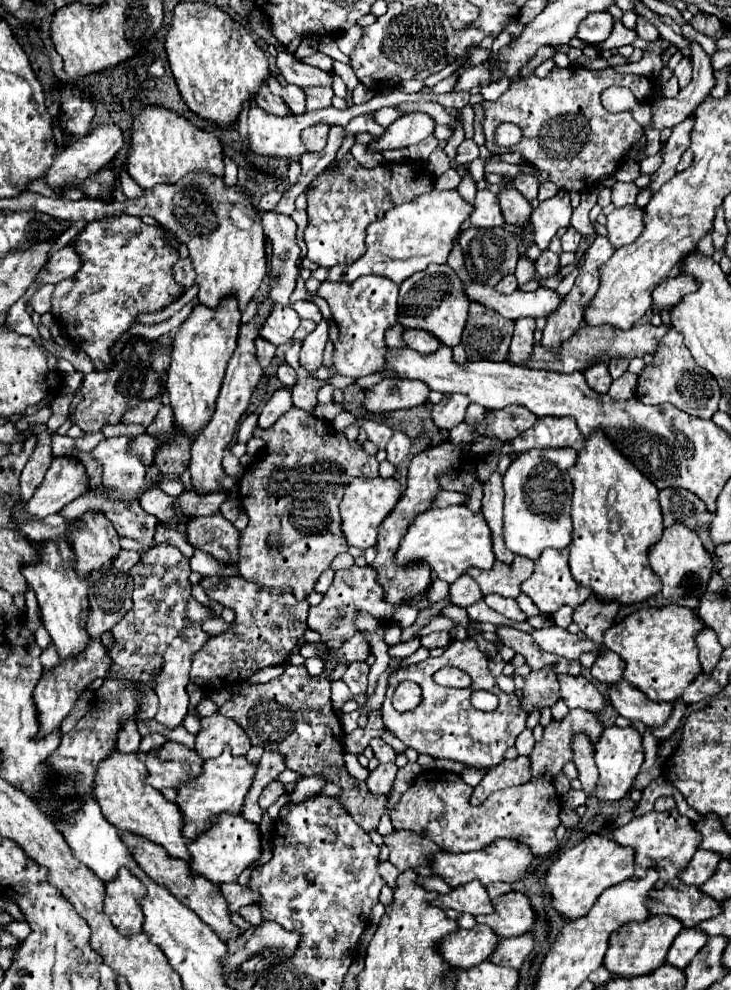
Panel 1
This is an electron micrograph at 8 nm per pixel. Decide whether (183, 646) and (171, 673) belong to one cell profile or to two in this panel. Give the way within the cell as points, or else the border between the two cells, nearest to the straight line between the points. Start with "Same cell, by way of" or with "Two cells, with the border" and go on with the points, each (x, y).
Same cell, by way of (177, 660)

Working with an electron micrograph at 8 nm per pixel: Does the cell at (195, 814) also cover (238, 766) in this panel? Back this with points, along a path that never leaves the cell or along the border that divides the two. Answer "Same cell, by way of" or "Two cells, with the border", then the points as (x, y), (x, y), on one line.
Same cell, by way of (216, 791)

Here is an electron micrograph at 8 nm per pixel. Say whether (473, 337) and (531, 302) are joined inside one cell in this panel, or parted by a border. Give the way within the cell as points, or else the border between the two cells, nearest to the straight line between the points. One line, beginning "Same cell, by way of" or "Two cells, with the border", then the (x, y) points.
Two cells, with the border (471, 302), (482, 302), (484, 305), (486, 305), (486, 307), (493, 309), (496, 313), (502, 315), (502, 317), (505, 317), (506, 319), (515, 320)

